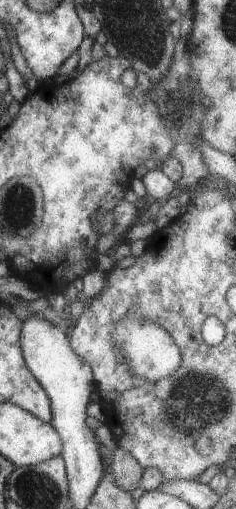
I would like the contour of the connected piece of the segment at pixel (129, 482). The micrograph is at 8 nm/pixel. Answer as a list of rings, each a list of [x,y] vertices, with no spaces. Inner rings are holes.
[[[117,442],[117,448],[113,452],[113,463],[108,471],[114,476],[119,488],[123,488],[129,493],[140,487],[142,474],[144,473],[144,469],[139,462],[127,450],[123,450],[119,446],[119,442]]]

